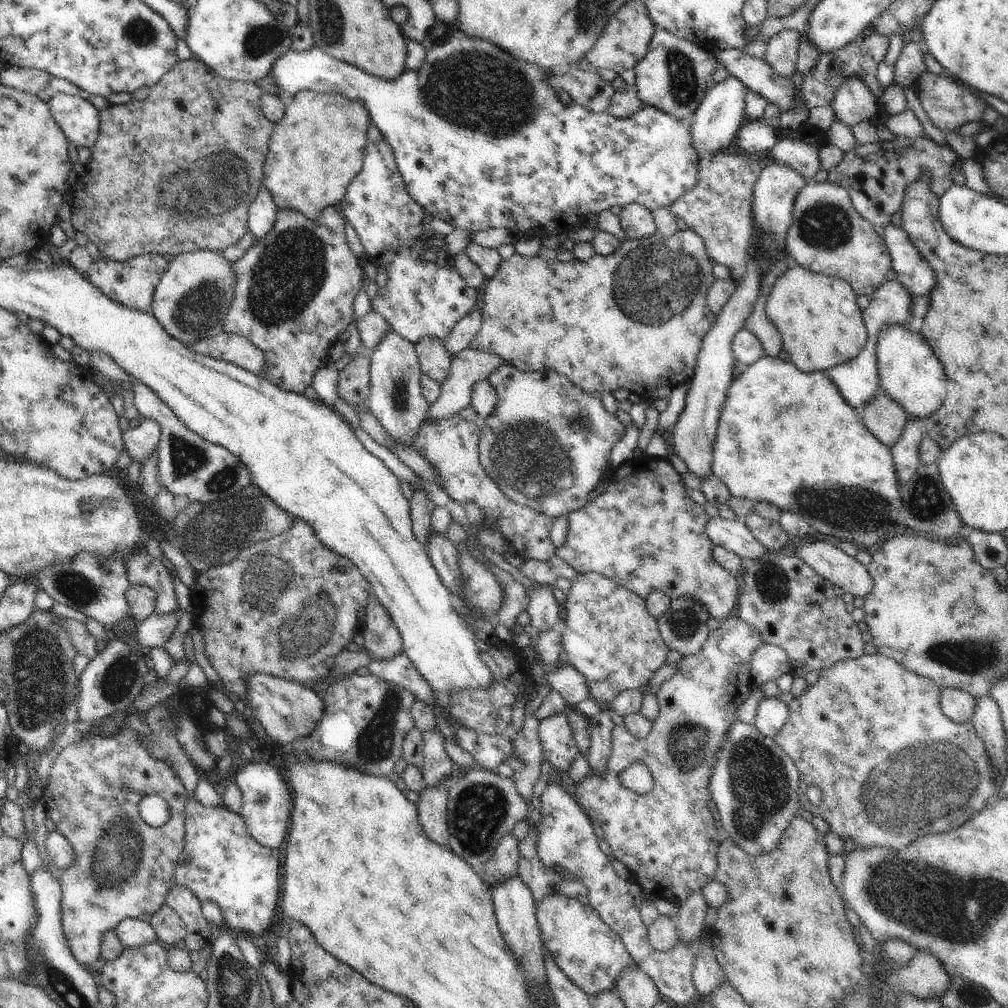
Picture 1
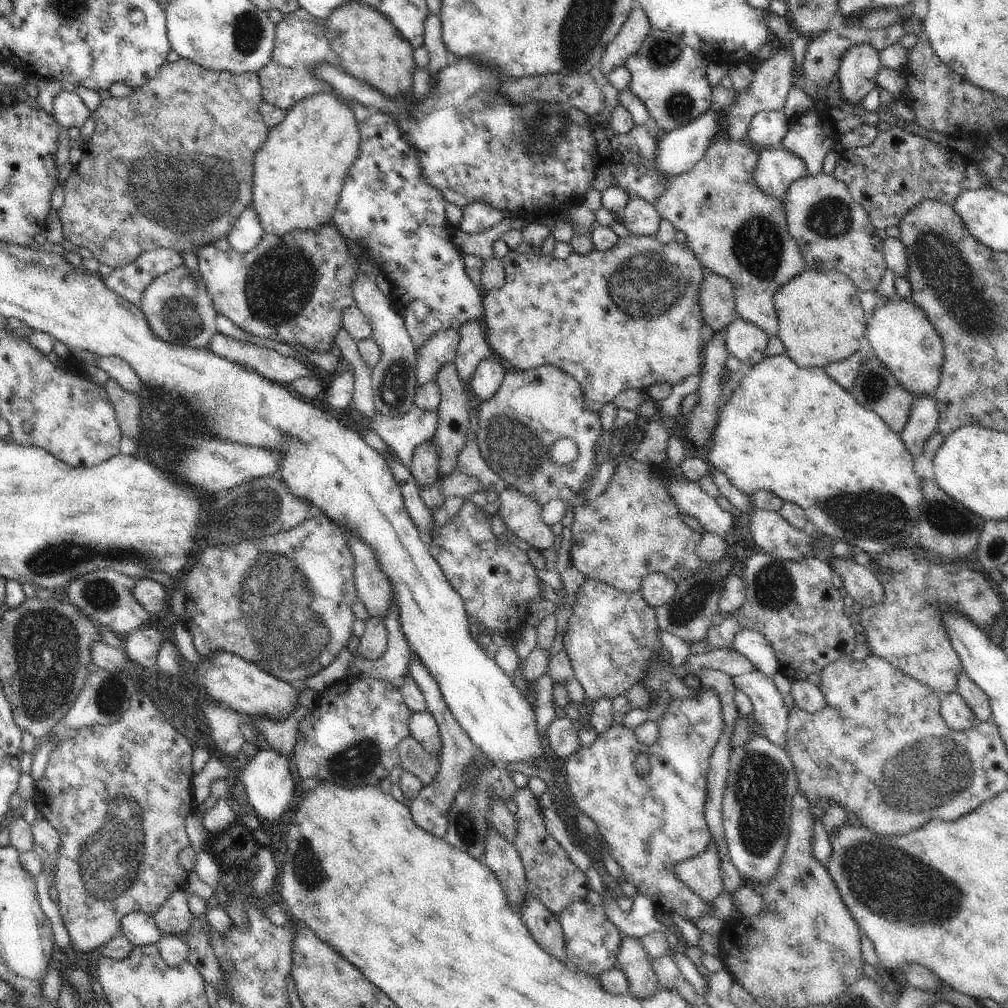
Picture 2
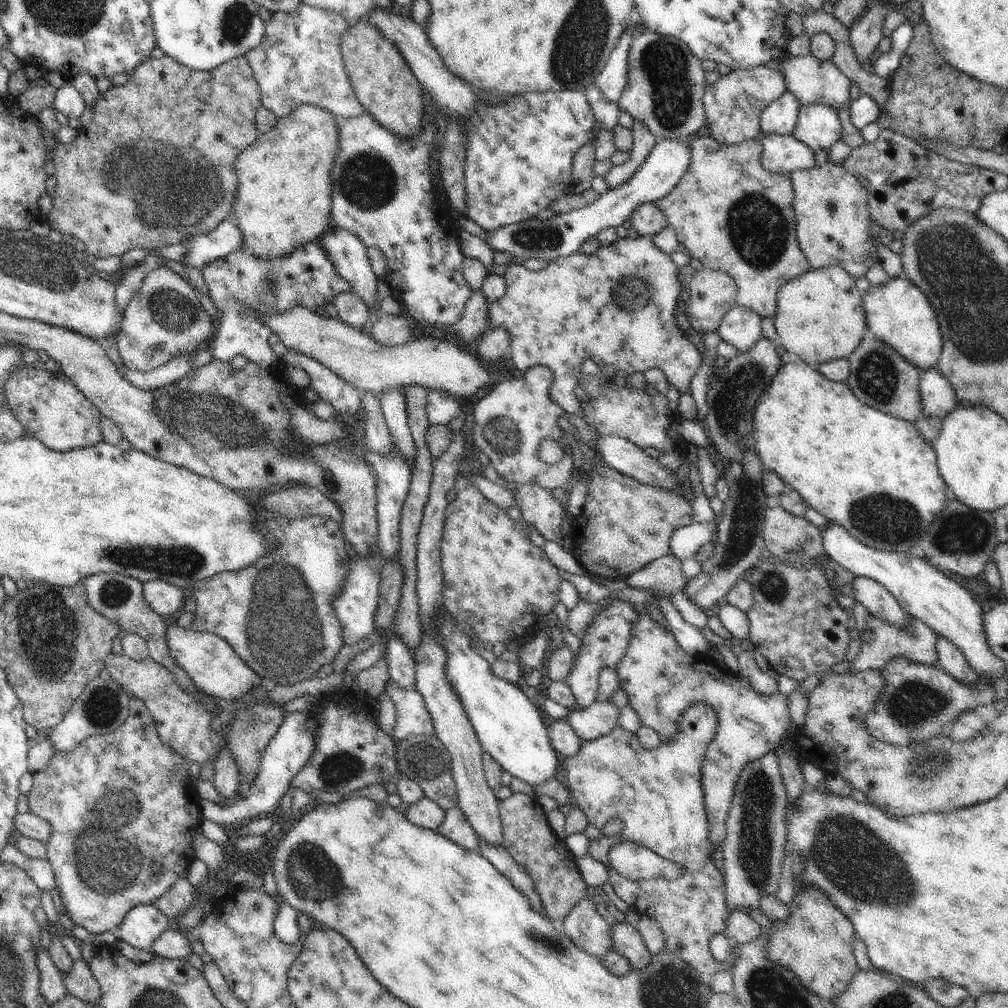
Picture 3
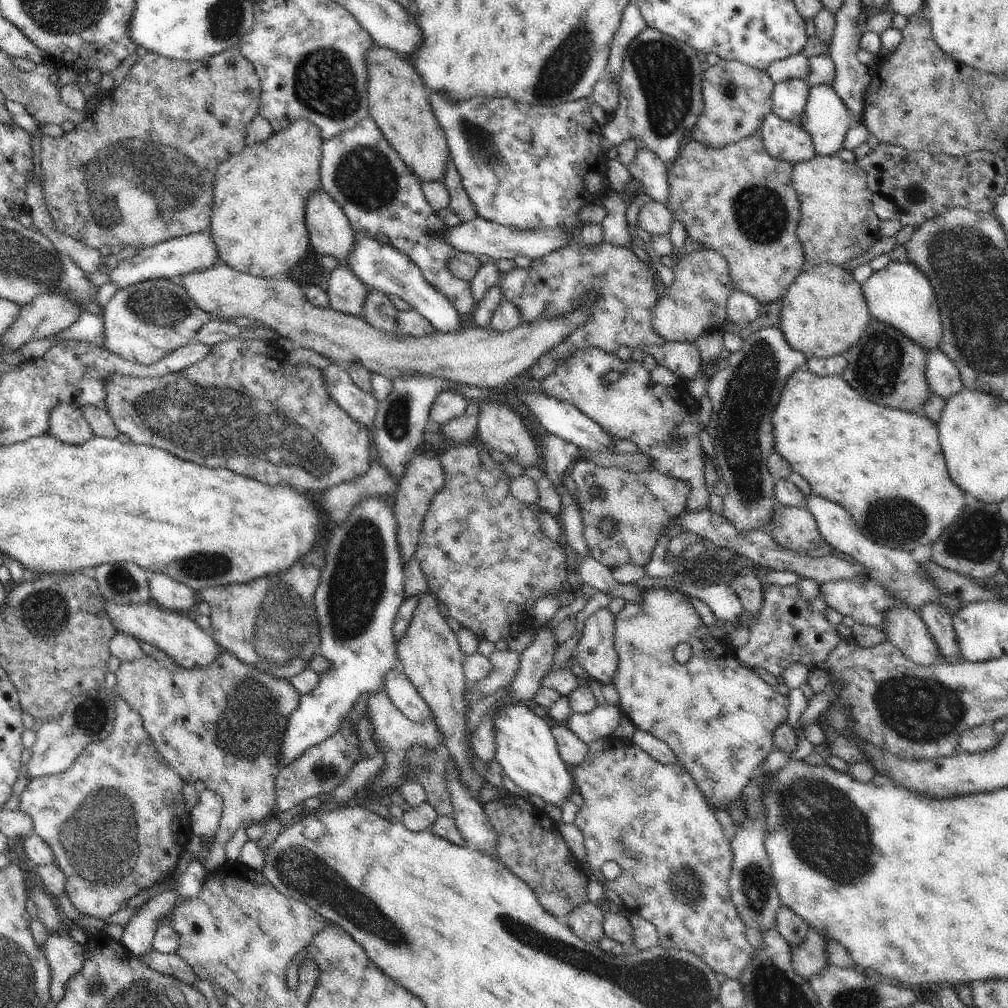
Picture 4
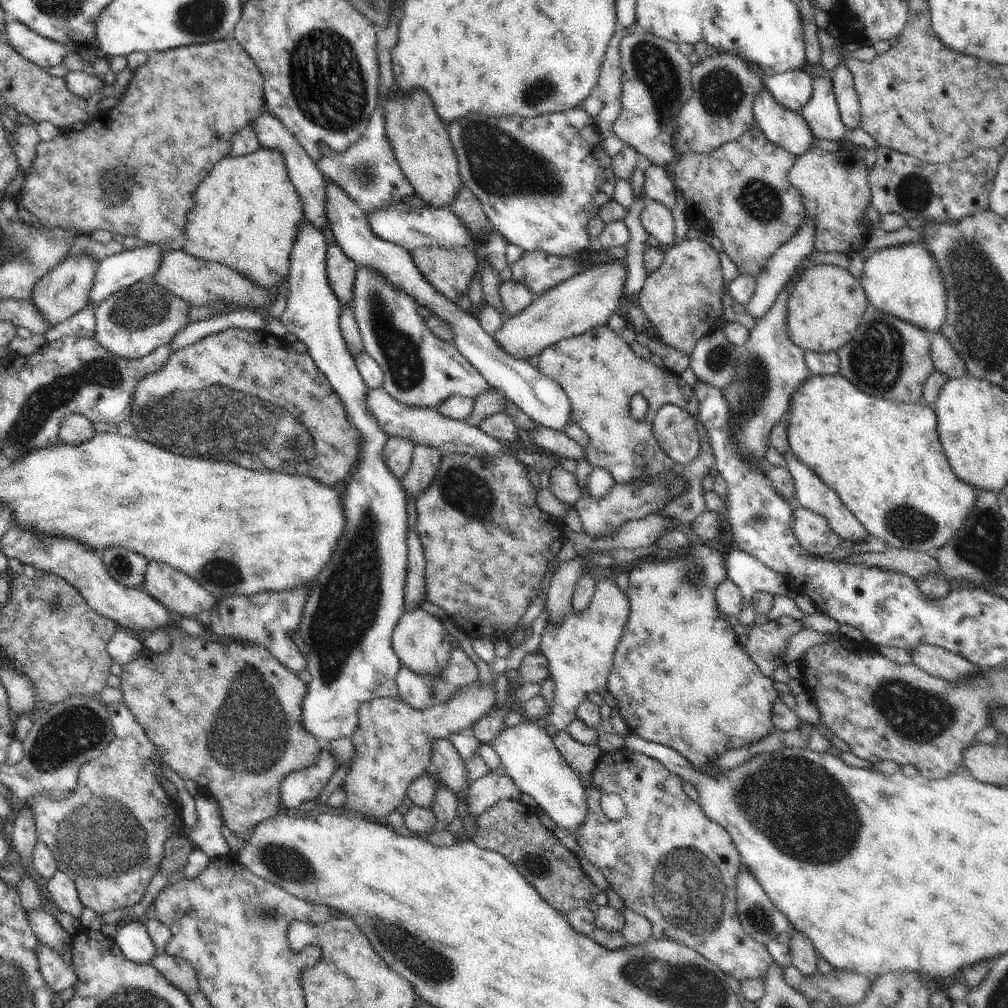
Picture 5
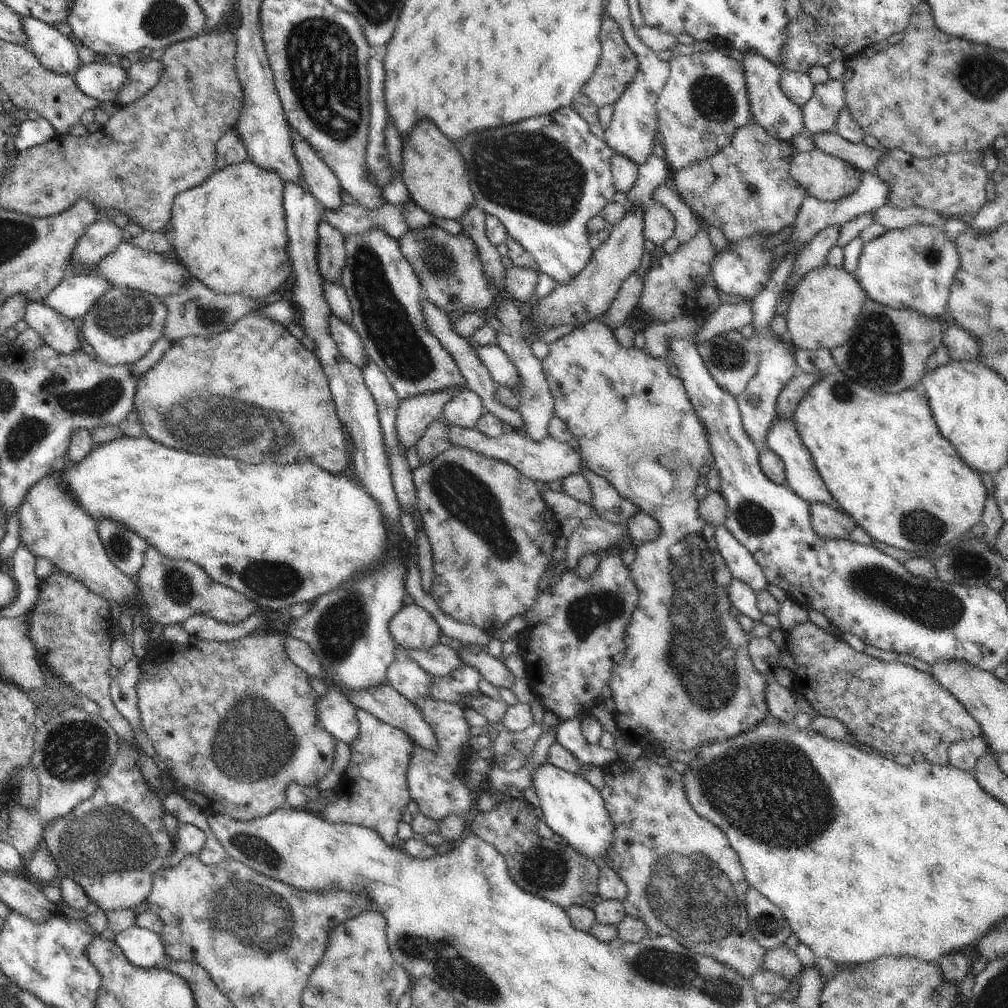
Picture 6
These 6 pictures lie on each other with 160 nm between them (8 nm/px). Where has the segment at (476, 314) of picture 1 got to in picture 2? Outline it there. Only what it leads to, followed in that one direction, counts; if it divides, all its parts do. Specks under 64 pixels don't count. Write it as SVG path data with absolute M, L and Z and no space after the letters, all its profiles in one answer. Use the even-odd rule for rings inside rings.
M446 329L435 332L418 349L417 388L428 381L435 380L435 374L443 364L453 362L460 339L460 329Z

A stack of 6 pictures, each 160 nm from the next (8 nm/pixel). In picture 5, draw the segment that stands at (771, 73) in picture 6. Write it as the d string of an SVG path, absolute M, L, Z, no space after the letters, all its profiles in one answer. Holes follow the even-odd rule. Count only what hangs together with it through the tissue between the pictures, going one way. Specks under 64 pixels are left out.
M764 88L753 104L755 126L766 138L796 158L812 149L813 134L805 118L778 104Z

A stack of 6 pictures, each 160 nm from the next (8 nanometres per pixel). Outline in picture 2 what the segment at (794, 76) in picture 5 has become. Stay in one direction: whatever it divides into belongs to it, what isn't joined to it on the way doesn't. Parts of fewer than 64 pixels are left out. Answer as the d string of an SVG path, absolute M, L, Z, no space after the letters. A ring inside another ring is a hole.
M760 111L751 120L747 138L759 150L770 148L782 149L782 139L789 133L793 119L780 111Z

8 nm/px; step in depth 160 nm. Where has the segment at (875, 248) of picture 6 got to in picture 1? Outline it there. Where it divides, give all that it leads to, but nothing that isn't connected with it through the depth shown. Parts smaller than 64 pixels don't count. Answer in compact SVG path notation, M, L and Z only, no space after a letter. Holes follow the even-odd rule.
M892 325L879 334L877 346L879 386L884 394L898 403L908 421L931 417L944 402L947 378L936 353L922 336L902 325Z

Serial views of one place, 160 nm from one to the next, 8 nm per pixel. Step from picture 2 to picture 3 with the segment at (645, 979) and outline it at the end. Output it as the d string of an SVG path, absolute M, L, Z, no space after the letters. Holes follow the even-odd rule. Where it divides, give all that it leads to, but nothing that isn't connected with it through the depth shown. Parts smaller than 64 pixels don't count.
M616 923L612 926L613 950L621 954L629 962L632 971L643 971L645 968L648 968L653 958L646 948L642 935L638 932L638 929L628 923Z

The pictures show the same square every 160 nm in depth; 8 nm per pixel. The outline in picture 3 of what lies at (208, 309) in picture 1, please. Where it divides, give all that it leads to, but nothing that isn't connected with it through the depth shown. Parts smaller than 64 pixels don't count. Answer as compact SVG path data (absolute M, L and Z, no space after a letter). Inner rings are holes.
M158 267L147 274L123 315L116 348L122 364L132 371L145 373L178 355L192 353L205 347L215 333L213 319L202 307L194 287L168 267Z

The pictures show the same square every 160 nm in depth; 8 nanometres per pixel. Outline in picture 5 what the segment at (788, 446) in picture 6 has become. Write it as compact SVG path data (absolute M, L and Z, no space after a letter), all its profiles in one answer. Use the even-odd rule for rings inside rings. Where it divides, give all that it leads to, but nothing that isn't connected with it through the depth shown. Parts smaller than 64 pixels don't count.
M789 450L785 454L788 470L792 473L795 482L797 506L813 510L829 522L832 532L835 532L843 541L851 540L854 543L866 542L870 533L864 525L854 516L854 513L842 502L842 499L829 486L826 486L817 474L814 474L808 466L802 464L800 459Z

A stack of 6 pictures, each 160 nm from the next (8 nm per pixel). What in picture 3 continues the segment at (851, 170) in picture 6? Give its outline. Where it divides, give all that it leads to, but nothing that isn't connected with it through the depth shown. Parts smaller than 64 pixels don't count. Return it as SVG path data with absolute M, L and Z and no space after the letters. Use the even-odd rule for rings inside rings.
M828 162L811 169L794 171L790 176L793 186L793 211L798 244L807 256L812 269L826 268L830 265L841 266L857 281L865 277L868 271L880 264L877 229L869 213L868 190L866 185L852 176L843 165Z

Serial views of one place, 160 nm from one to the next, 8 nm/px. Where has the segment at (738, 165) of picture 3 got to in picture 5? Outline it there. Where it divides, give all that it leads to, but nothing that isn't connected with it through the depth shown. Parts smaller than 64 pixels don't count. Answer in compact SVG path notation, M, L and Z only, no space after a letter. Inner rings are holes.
M752 126L738 140L727 142L714 152L689 152L672 164L673 183L689 207L687 223L690 228L701 229L719 238L724 252L734 261L740 275L752 275L756 280L772 255L792 239L805 222L801 192L788 180L789 170L796 159L787 150L772 144L756 126Z

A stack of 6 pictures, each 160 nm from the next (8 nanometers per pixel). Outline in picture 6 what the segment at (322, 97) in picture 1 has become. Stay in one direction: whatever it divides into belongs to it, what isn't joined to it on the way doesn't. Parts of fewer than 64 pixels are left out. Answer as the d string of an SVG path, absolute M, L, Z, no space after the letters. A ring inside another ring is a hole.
M247 159L216 171L202 185L176 196L170 227L174 229L174 249L193 279L218 293L243 295L245 298L267 297L293 272L288 255L287 223L283 206L285 182L276 172L262 169Z

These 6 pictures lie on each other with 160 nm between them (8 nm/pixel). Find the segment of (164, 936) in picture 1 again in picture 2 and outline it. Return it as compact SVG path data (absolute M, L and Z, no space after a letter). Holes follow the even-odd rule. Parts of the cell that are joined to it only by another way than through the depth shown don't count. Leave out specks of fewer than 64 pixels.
M186 890L176 891L153 916L163 935L185 937L190 929L191 912L187 896Z

